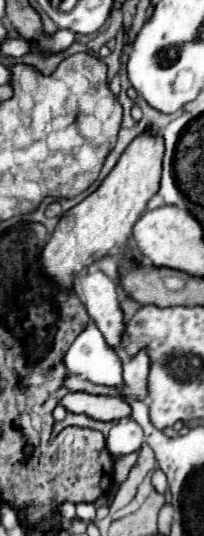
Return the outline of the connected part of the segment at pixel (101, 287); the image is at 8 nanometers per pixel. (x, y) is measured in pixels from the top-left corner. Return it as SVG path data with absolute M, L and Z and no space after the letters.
M85 271L77 275L77 285L85 295L85 307L89 317L97 323L107 343L119 349L125 323L117 301L115 281L101 271Z

